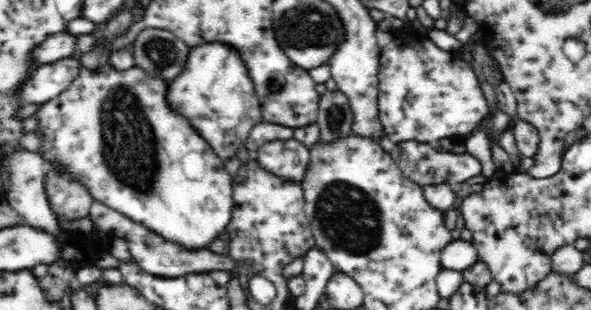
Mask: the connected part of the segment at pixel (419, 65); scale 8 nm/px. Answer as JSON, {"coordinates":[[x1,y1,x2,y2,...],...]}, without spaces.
{"coordinates":[[415,25,414,30,416,40,408,32,408,27,392,29,394,40,380,49,377,107,385,134,393,143,415,140,436,145,445,137,464,140,490,114,479,79,470,64,461,58,455,59,452,52,437,47,434,41,431,45,435,45,435,59,427,47,421,47,417,55,415,47,419,49,423,40,430,41,430,38,419,26]]}

